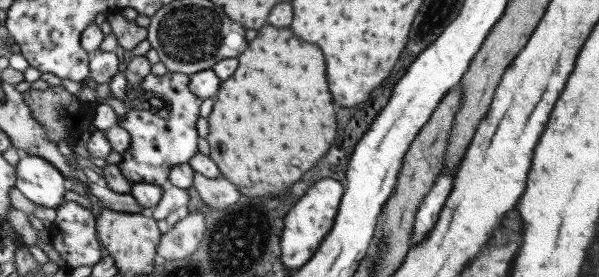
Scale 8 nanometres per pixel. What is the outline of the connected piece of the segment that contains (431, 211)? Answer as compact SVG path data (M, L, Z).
M444 173L437 178L434 188L425 196L421 207L417 212L415 220L415 229L413 232L413 244L421 243L434 230L442 209L449 199L450 193L454 188L454 175Z

